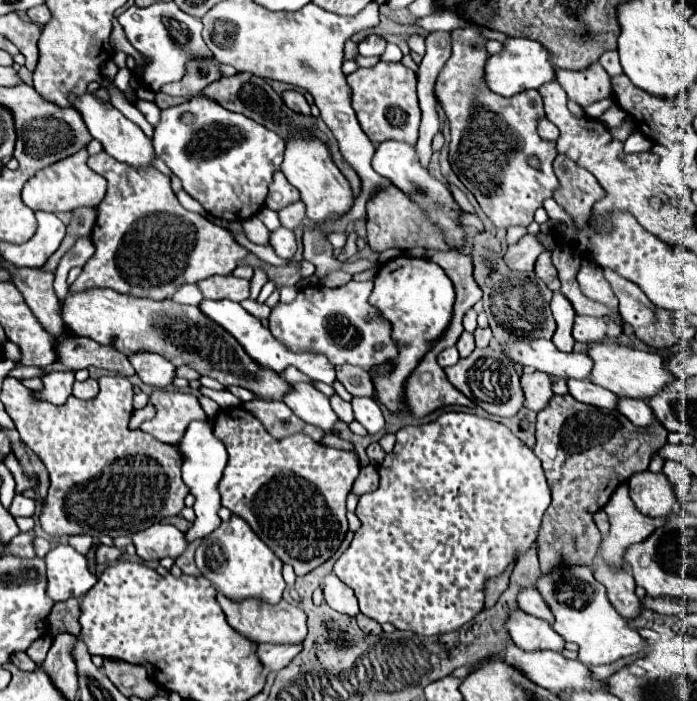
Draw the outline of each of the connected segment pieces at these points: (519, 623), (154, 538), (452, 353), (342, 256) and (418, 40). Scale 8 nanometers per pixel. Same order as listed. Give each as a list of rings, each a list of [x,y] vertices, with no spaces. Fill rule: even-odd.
[[[516,610],[508,616],[504,624],[512,642],[522,650],[556,650],[564,648],[562,636],[552,632],[550,624],[542,618],[530,616],[522,610]]]
[[[160,522],[142,532],[132,534],[132,544],[142,560],[156,560],[164,556],[178,558],[188,546],[184,534],[176,526]]]
[[[452,346],[452,348],[444,348],[444,350],[438,354],[436,360],[438,360],[438,364],[440,364],[442,368],[448,368],[448,366],[454,366],[458,358],[460,358],[460,356],[458,356],[456,348]]]
[[[352,232],[352,234],[348,234],[348,242],[346,242],[346,246],[342,248],[342,252],[336,256],[336,260],[340,260],[340,262],[346,262],[350,256],[354,256],[356,254],[356,234]]]
[[[412,34],[408,40],[406,40],[406,44],[408,44],[408,48],[410,48],[410,52],[414,52],[414,54],[425,54],[425,41],[420,34]]]

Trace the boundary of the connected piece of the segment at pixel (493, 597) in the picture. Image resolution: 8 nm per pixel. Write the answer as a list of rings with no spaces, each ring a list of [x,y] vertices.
[[[506,568],[506,572],[504,572],[502,576],[486,582],[486,608],[492,608],[492,606],[496,604],[496,600],[500,598],[500,594],[506,590],[510,570],[512,570],[512,568]]]

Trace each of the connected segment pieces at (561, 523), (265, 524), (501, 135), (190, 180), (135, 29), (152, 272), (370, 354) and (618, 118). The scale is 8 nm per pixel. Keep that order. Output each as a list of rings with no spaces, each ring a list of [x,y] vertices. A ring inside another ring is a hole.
[[[570,394],[566,396],[554,396],[550,404],[538,412],[536,416],[536,444],[534,454],[542,460],[542,470],[546,474],[548,486],[552,490],[552,502],[542,518],[542,526],[536,536],[536,552],[540,560],[542,570],[552,570],[556,566],[576,566],[586,564],[590,566],[600,542],[600,532],[592,520],[592,514],[602,508],[612,492],[620,486],[620,482],[626,482],[632,474],[644,472],[652,460],[652,456],[666,444],[666,428],[662,424],[654,422],[646,428],[638,428],[626,420],[616,410],[602,410],[588,404],[576,402]]]
[[[244,406],[222,408],[214,420],[214,436],[222,440],[228,452],[228,464],[218,486],[222,506],[226,506],[232,514],[242,516],[260,536],[260,540],[266,542],[284,564],[294,568],[296,576],[304,576],[330,560],[348,532],[346,496],[360,472],[356,456],[318,444],[306,434],[294,434],[276,440]]]
[[[474,26],[452,32],[452,56],[436,80],[436,94],[452,132],[450,164],[462,184],[474,194],[482,212],[498,228],[530,226],[534,212],[558,188],[558,178],[552,170],[558,150],[554,142],[542,140],[536,132],[536,120],[544,114],[542,96],[536,90],[502,98],[486,88],[482,66],[488,54],[478,46],[486,38]],[[532,156],[538,158],[538,168],[528,164]]]
[[[192,98],[186,104],[172,106],[162,110],[162,120],[154,128],[154,152],[168,164],[168,168],[182,180],[184,190],[202,204],[202,208],[212,214],[214,218],[226,220],[226,222],[244,222],[262,210],[268,184],[272,180],[272,174],[280,170],[280,164],[284,160],[284,140],[266,130],[264,126],[256,124],[254,120],[230,112],[222,108],[220,104],[212,102],[210,98]],[[182,114],[192,114],[192,122],[182,122]]]
[[[156,2],[148,8],[130,6],[124,14],[118,16],[128,42],[142,52],[150,62],[146,68],[136,68],[140,72],[142,86],[158,92],[162,84],[176,82],[184,76],[184,62],[190,58],[212,58],[210,50],[202,40],[202,22],[200,18],[184,14],[174,2]]]
[[[106,152],[90,156],[88,164],[96,174],[106,178],[108,188],[104,200],[98,204],[98,220],[90,234],[96,252],[84,264],[82,274],[76,278],[76,282],[70,286],[74,292],[88,288],[112,288],[116,292],[136,298],[164,300],[172,298],[184,284],[194,284],[216,274],[232,274],[238,262],[248,254],[242,246],[234,242],[228,230],[212,224],[200,214],[184,210],[184,206],[178,202],[176,194],[170,188],[170,178],[154,166],[146,168],[146,172],[138,172],[138,168],[126,168],[126,164],[118,164],[118,160],[106,156]]]
[[[372,280],[348,282],[340,288],[306,286],[298,292],[294,302],[278,302],[270,312],[270,332],[286,342],[294,350],[316,350],[328,356],[334,366],[352,364],[364,370],[380,366],[398,348],[390,338],[390,324],[380,318],[380,314],[368,304],[368,294],[372,290]]]
[[[614,108],[614,112],[604,112],[602,114],[602,122],[604,124],[608,124],[610,128],[614,128],[614,126],[618,126],[618,124],[622,124],[622,120],[626,118],[626,114],[622,112],[622,108]]]

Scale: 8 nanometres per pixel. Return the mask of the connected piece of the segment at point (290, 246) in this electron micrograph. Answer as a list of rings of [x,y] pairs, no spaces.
[[[276,228],[274,232],[270,232],[270,248],[276,252],[276,256],[280,256],[284,260],[292,258],[296,252],[294,234],[286,228]]]

